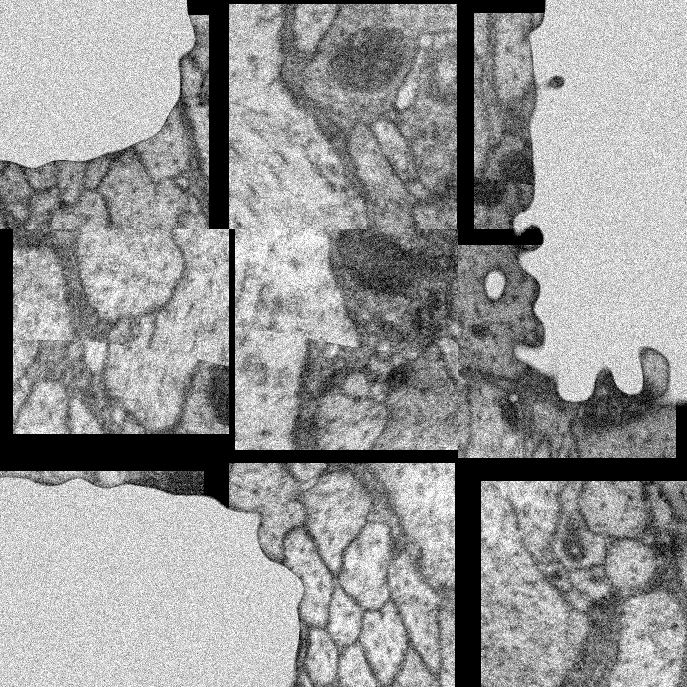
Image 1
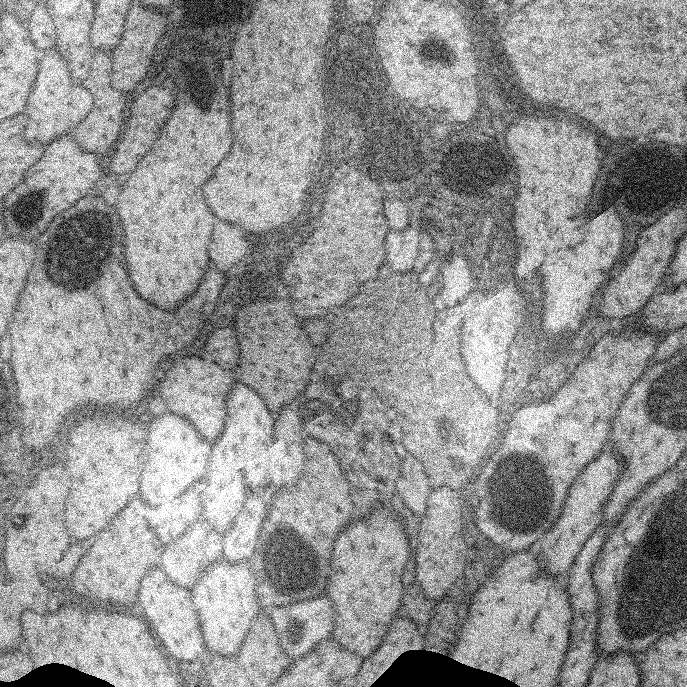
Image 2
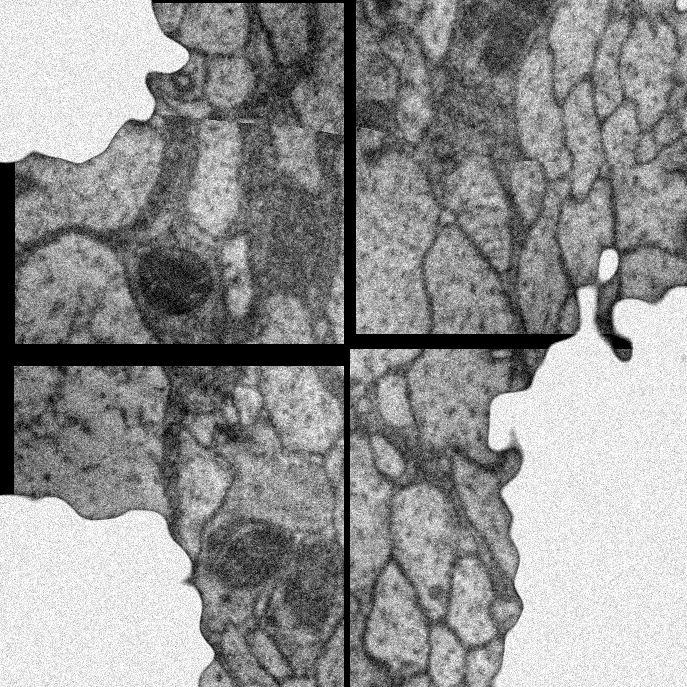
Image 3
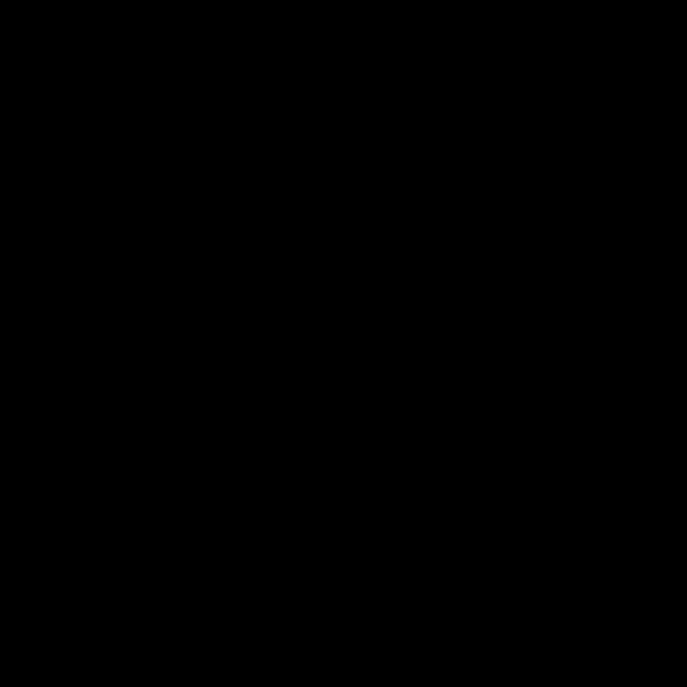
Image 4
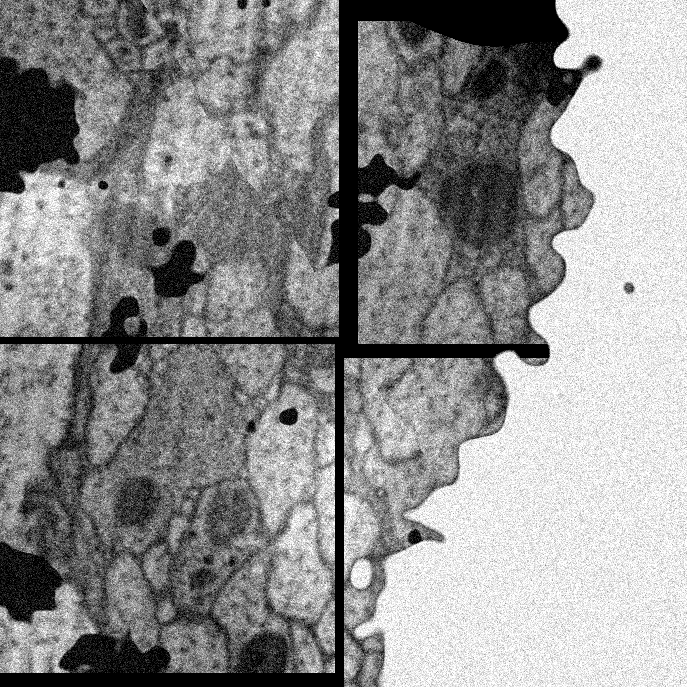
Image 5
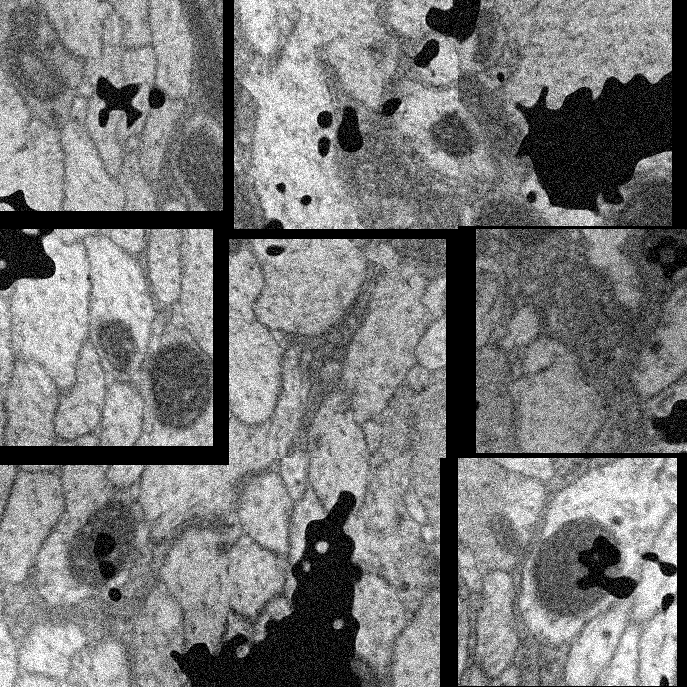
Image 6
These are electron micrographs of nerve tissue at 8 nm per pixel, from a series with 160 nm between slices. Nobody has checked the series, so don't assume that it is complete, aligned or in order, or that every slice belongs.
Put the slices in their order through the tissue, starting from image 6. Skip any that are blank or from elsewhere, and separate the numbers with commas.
6, 2, 5, 1, 3

